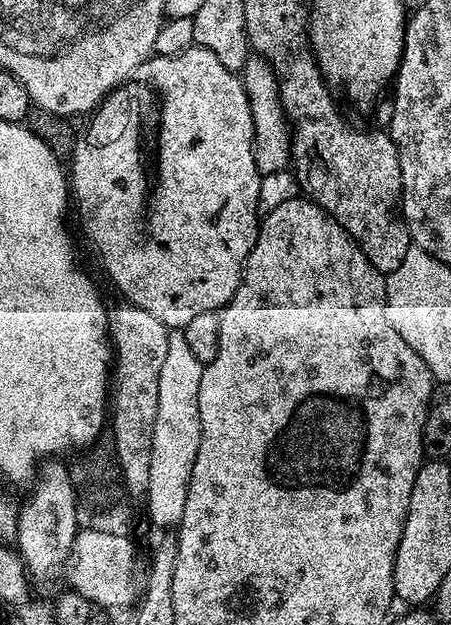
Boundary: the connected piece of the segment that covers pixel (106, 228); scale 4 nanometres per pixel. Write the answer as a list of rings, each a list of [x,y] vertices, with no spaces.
[[[195,44],[179,52],[179,56],[150,56],[134,72],[133,77],[102,100],[100,106],[92,111],[89,120],[85,135],[76,139],[71,167],[76,171],[77,193],[81,199],[82,214],[85,214],[85,226],[89,229],[88,241],[96,250],[99,262],[101,260],[105,265],[110,280],[125,297],[122,299],[130,306],[138,306],[149,312],[170,328],[184,328],[200,313],[220,311],[239,288],[245,261],[255,244],[259,229],[257,201],[262,174],[255,164],[255,128],[244,81],[234,71],[223,68],[221,61],[212,52],[207,52],[207,48]]]

